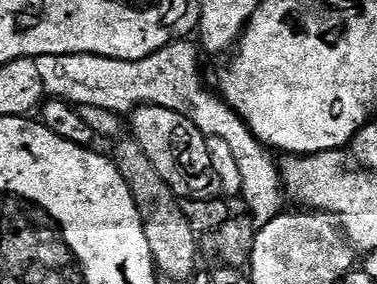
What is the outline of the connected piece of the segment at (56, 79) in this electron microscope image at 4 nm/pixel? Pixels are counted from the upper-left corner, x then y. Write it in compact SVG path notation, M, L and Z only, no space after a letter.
M179 38L169 44L167 48L161 48L156 54L152 54L143 60L113 60L103 56L89 56L88 54L76 54L75 56L40 56L34 60L36 71L40 74L43 93L55 100L69 100L75 106L98 106L103 110L119 114L129 114L141 104L155 104L164 106L176 114L187 116L203 136L219 136L232 149L232 155L240 165L240 178L242 179L241 199L246 200L250 207L249 219L253 220L255 229L264 227L272 217L272 210L278 204L278 192L280 196L280 168L274 160L266 145L261 144L250 132L249 126L243 122L232 110L232 106L222 99L221 95L213 87L206 88L206 80L202 77L202 60L198 57L200 48L197 43L188 42L189 39Z

